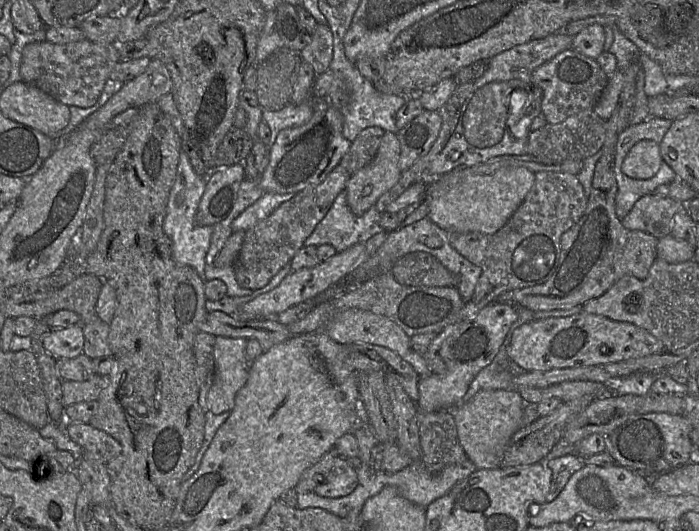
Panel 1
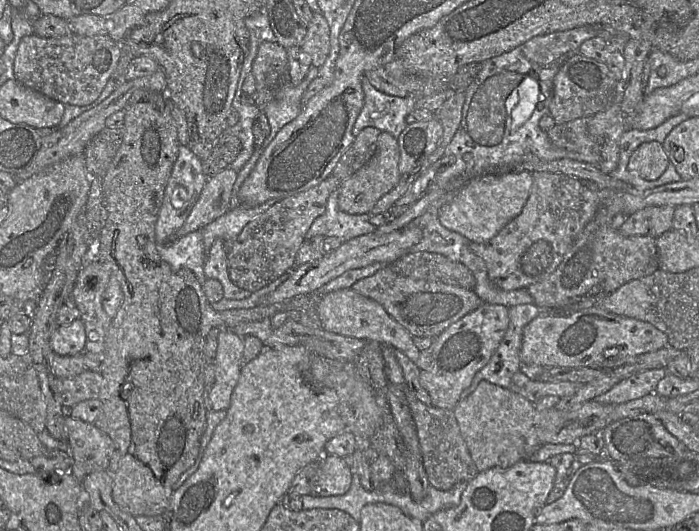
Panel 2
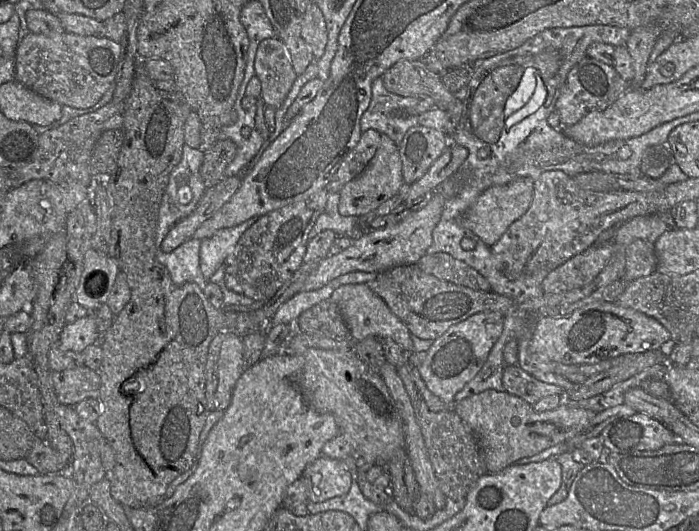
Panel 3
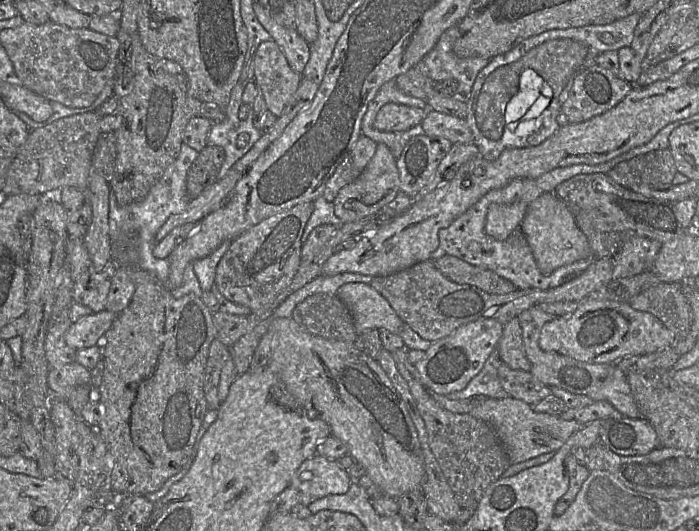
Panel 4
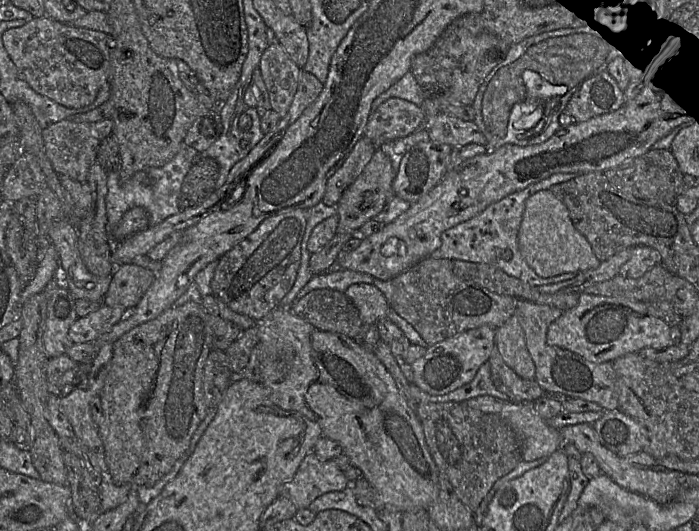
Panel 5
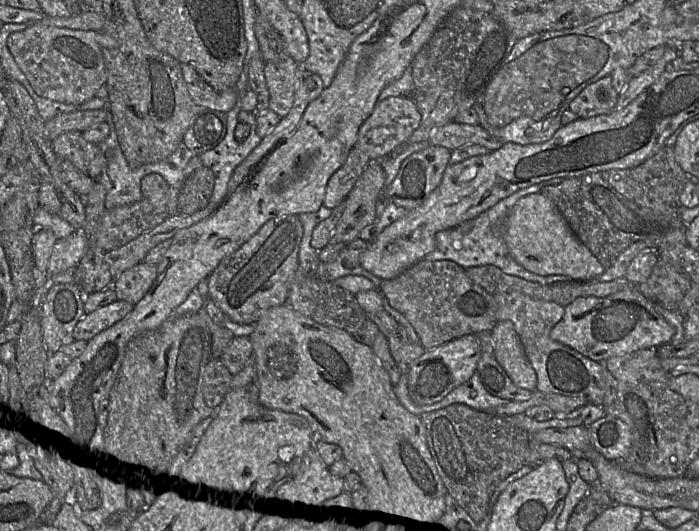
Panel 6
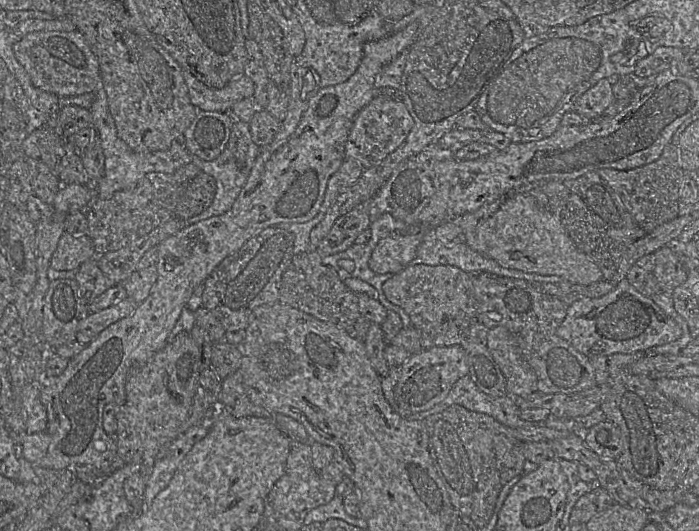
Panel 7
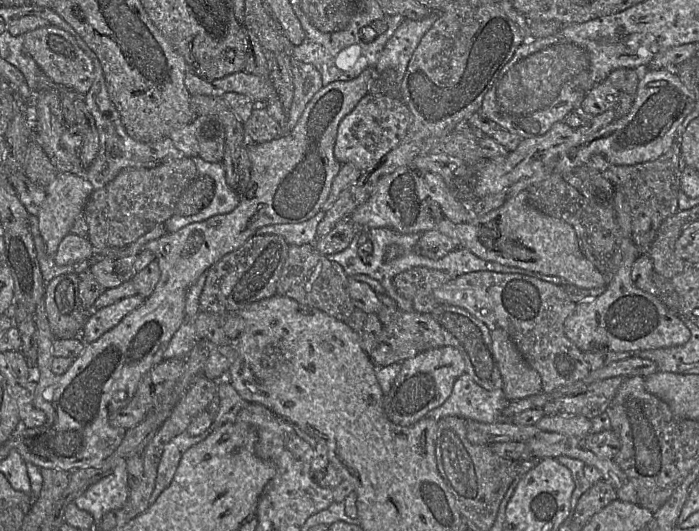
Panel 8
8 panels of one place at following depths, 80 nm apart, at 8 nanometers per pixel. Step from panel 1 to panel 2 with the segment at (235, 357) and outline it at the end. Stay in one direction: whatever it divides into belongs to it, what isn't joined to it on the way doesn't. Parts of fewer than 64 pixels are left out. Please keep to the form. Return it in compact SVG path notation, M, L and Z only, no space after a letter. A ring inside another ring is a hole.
M231 330L220 332L215 357L215 382L209 393L213 411L227 411L230 407L232 392L240 377L243 351L243 337Z

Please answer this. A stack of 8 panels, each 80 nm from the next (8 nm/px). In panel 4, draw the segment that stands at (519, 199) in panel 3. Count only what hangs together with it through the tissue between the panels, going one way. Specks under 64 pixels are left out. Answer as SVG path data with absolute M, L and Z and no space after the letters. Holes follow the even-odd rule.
M492 204L487 211L485 232L492 238L503 241L520 227L529 204Z

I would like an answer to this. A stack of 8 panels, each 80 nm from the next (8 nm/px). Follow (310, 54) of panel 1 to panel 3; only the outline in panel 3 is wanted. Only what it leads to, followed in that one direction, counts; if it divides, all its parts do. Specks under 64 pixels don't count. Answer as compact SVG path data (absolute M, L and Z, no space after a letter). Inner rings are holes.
M311 2L302 15L301 38L309 46L315 61L324 54L327 37L327 28L323 14L316 3Z

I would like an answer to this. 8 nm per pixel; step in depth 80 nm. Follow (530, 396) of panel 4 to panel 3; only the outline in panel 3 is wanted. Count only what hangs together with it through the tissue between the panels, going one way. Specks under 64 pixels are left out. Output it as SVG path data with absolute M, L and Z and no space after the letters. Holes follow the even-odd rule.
M518 365L505 366L502 382L506 392L522 398L532 406L542 398L554 395L562 397L562 404L565 403L567 392L564 389L537 380Z

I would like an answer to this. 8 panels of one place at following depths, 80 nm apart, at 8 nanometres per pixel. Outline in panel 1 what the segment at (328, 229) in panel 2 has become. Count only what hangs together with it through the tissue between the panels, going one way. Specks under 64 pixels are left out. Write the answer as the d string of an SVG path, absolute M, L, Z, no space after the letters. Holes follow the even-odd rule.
M344 189L305 240L304 246L330 244L337 252L342 252L357 243L365 243L383 231L379 224L380 215L375 204L361 216L353 214L348 207Z

